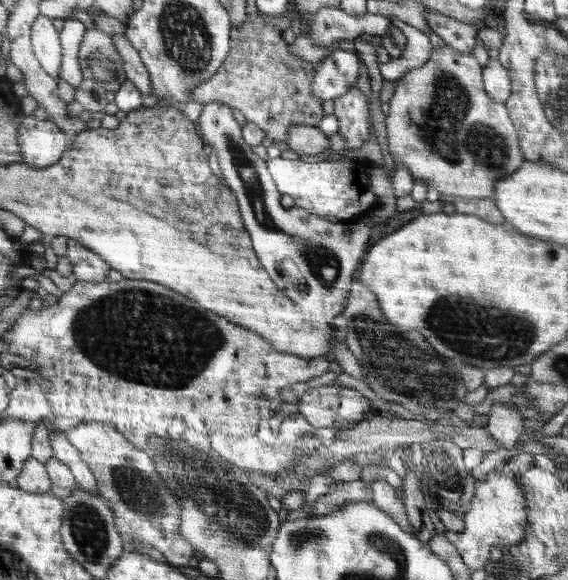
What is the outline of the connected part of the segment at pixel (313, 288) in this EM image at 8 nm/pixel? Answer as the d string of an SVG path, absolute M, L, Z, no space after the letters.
M222 101L204 103L200 114L198 127L206 143L213 148L213 158L220 173L226 179L234 193L238 193L238 203L242 203L242 215L246 215L246 227L250 227L250 235L254 235L254 247L258 247L258 259L262 259L262 267L270 271L273 283L278 283L278 290L286 291L290 299L304 313L310 323L323 322L330 324L336 332L342 327L334 325L334 318L344 312L348 289L352 281L356 280L362 259L367 253L366 243L370 237L369 219L364 216L357 221L339 221L333 223L324 217L308 213L306 209L296 206L284 207L280 204L281 192L277 190L273 176L269 172L268 163L254 152L244 139L241 124L232 117L232 108Z

